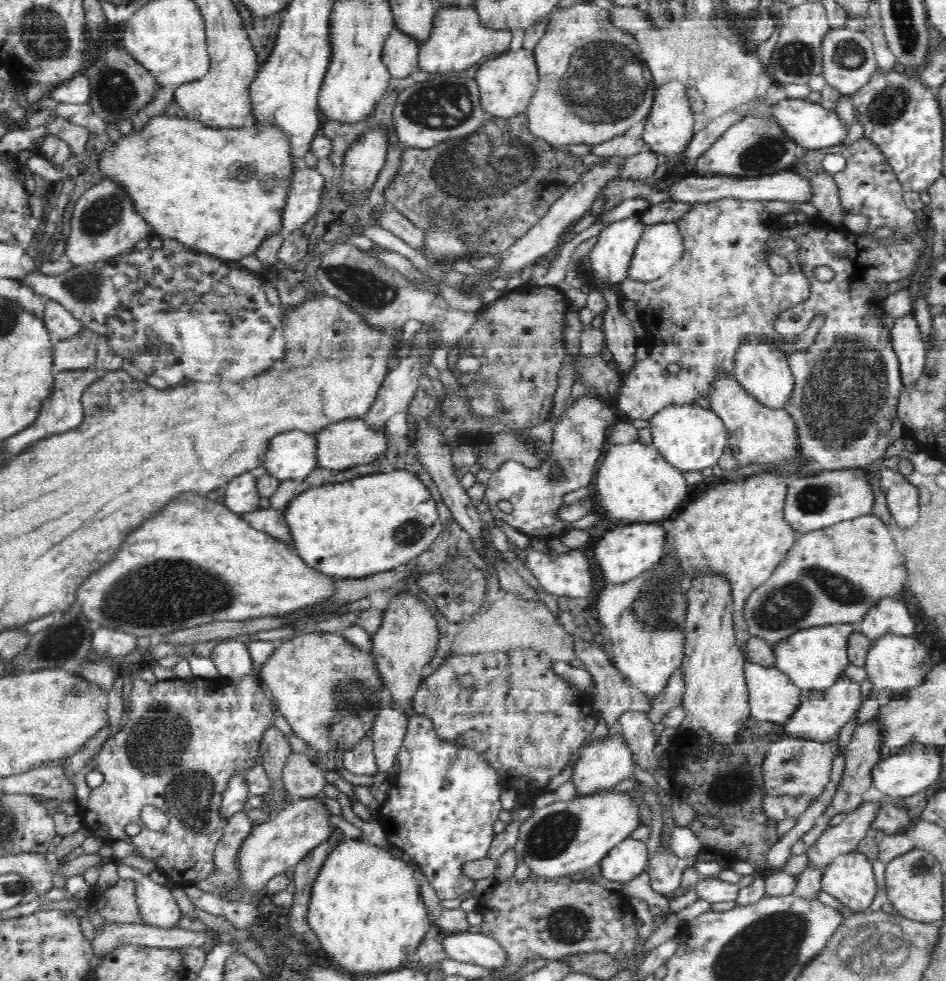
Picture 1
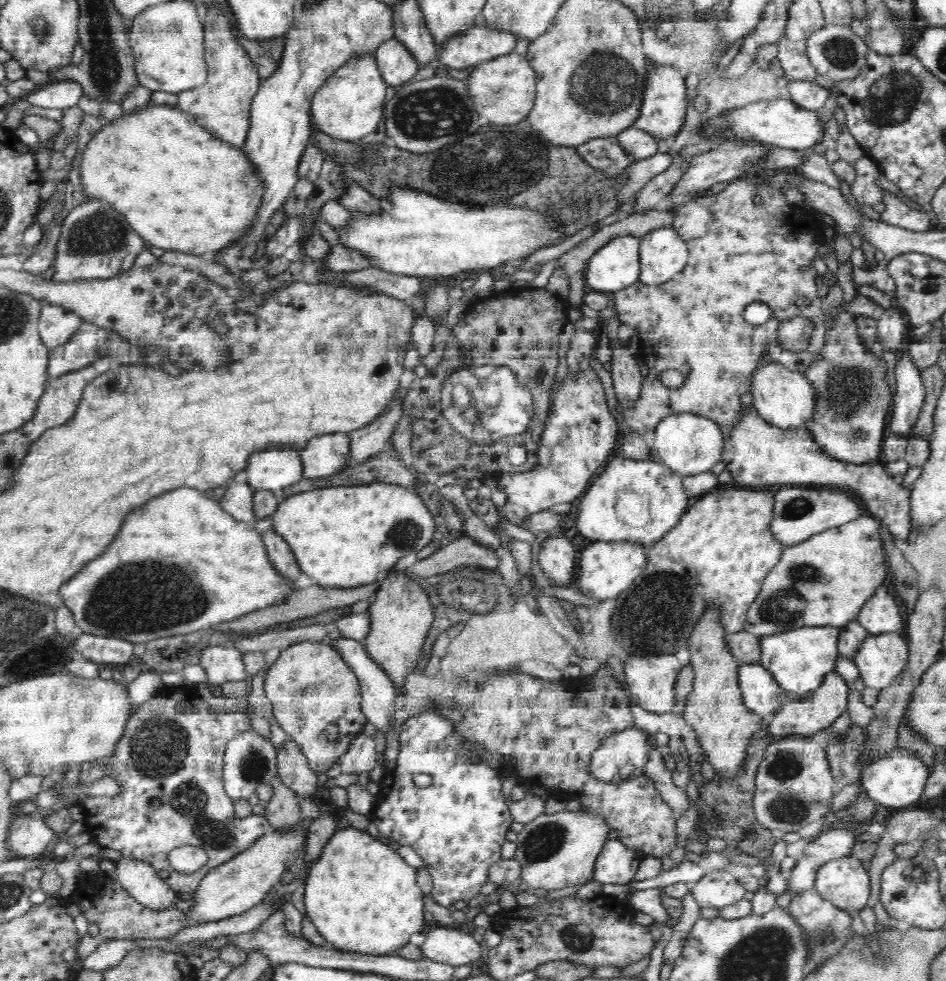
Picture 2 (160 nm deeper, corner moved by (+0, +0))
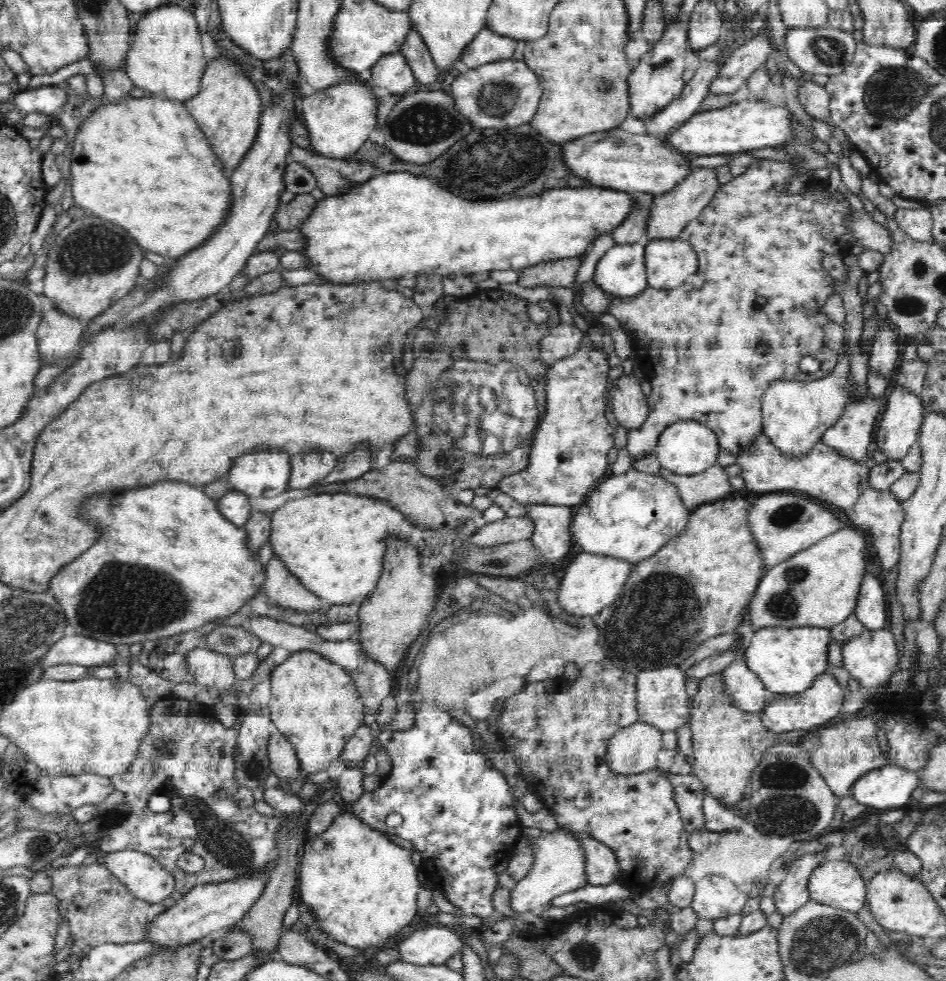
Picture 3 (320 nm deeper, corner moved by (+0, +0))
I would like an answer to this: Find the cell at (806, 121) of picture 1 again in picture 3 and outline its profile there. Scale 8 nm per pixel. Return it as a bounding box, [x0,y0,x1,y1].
[664,98,790,156]

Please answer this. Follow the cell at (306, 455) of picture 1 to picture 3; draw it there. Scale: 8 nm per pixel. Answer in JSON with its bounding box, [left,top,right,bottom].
[227,449,291,498]

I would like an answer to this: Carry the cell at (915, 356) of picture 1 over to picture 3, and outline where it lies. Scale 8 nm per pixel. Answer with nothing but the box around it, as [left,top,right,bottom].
[876,386,925,461]

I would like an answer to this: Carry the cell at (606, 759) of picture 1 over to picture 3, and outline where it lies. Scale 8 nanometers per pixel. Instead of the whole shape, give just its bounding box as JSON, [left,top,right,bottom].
[605,720,663,775]

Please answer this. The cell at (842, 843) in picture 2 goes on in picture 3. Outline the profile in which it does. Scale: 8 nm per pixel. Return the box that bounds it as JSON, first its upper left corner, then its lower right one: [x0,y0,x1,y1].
[775,853,826,917]

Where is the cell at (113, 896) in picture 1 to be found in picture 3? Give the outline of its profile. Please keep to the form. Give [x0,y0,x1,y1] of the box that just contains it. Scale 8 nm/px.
[43,863,167,962]

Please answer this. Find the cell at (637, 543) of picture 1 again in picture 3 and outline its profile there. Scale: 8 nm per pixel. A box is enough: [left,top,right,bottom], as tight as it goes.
[557,553,634,621]

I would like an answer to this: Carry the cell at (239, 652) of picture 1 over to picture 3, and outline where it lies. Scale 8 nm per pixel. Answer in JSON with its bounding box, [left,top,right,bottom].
[186,647,237,701]

